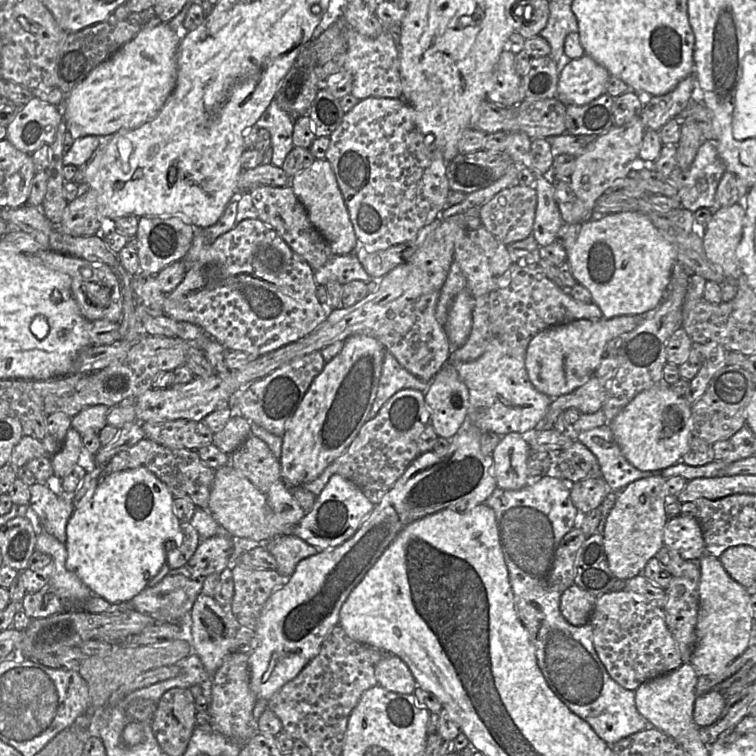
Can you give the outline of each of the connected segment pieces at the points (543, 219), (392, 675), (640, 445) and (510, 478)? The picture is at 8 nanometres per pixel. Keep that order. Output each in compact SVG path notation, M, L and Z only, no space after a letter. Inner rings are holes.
M537 177L533 188L537 194L537 205L531 235L542 247L554 243L564 221L554 199L553 183L544 177Z
M385 655L374 666L377 685L388 691L412 694L416 688L415 679L407 665L395 655Z
M662 381L661 383L655 385L654 387L639 393L627 406L625 406L622 409L622 411L609 424L606 425L610 427L613 437L617 442L617 444L619 445L623 456L628 460L630 464L632 464L635 468L641 471L662 470L681 461L682 456L686 453L688 449L691 437L693 436L692 435L693 420L692 420L691 406L687 403L685 397L678 396L677 394L675 394L670 389L670 385L665 384Z
M512 432L502 436L491 455L498 488L519 490L529 484L529 454L530 447L521 434Z

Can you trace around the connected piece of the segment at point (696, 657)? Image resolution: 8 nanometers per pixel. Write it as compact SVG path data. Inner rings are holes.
M704 554L698 564L699 608L695 628L696 641L690 663L698 675L713 675L721 672L753 643L751 595L727 573L719 558Z

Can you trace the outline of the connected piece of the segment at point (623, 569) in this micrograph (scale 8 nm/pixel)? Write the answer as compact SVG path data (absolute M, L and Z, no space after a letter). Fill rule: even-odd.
M658 475L638 479L618 492L615 504L607 515L604 529L604 549L610 570L619 580L628 580L642 574L647 562L655 557L664 545L664 527L668 521L665 506L667 504L667 479Z

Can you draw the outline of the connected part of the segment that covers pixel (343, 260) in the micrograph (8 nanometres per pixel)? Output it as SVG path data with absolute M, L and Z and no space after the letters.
M355 253L332 256L323 267L314 270L314 281L317 285L326 286L331 281L344 285L354 280L366 284L374 280L366 273Z

